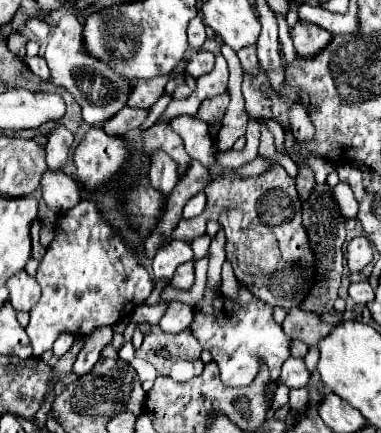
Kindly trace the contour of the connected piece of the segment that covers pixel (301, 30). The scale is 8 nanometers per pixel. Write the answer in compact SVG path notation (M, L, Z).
M298 21L296 27L292 29L292 41L294 41L296 53L308 59L308 57L316 57L320 49L326 49L330 45L332 33L328 33L326 29L318 25L308 25L308 23Z

